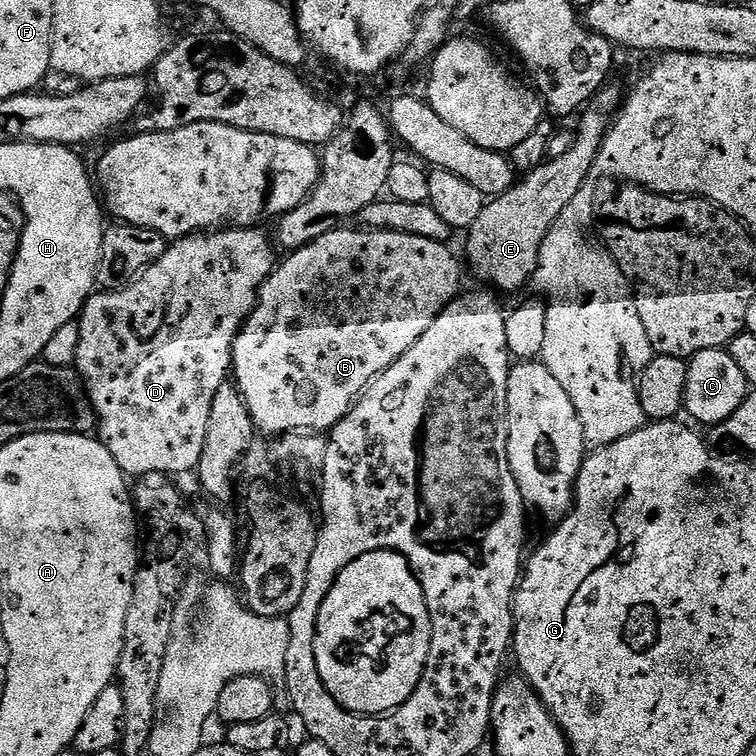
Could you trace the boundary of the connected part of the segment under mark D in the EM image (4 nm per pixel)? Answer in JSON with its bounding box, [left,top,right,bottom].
[74,226,278,478]

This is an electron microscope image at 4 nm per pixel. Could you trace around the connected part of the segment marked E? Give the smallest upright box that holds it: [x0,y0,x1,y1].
[467,86,622,292]

